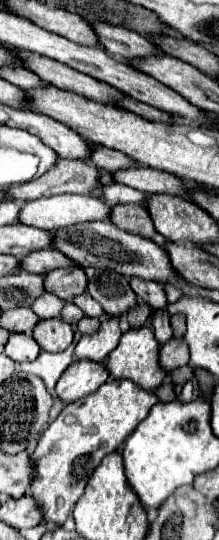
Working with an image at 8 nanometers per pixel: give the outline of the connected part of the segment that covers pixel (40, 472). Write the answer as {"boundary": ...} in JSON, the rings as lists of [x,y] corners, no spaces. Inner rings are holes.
{"boundary":[[[128,379],[110,381],[112,383],[104,383],[92,395],[66,405],[58,419],[44,431],[32,453],[34,479],[30,491],[44,509],[44,521],[62,523],[68,517],[76,501],[82,497],[92,469],[100,465],[106,453],[116,451],[158,403],[154,391],[146,391]]]}

